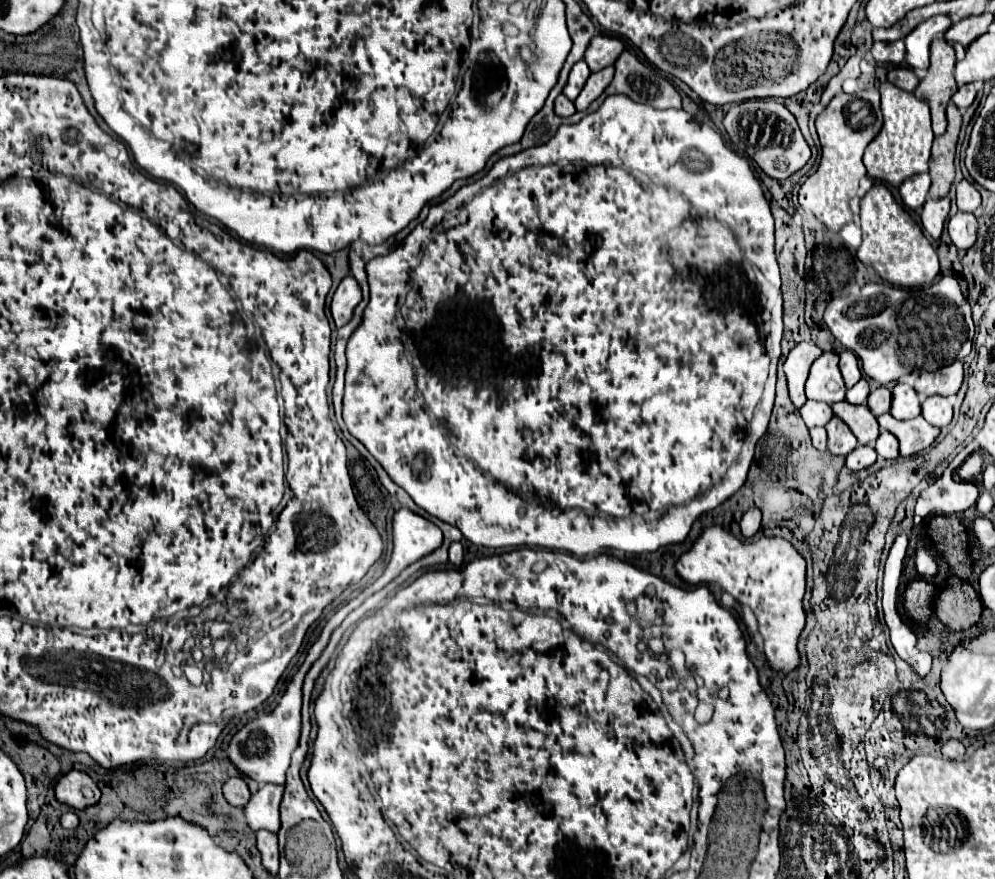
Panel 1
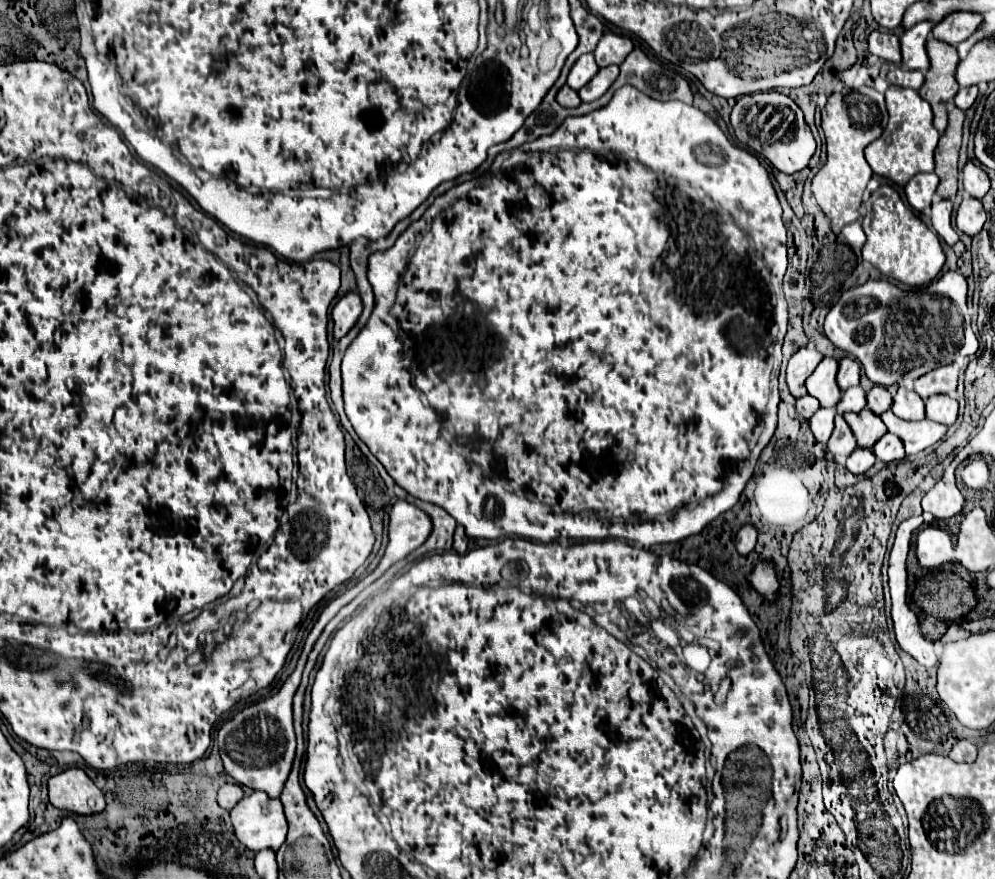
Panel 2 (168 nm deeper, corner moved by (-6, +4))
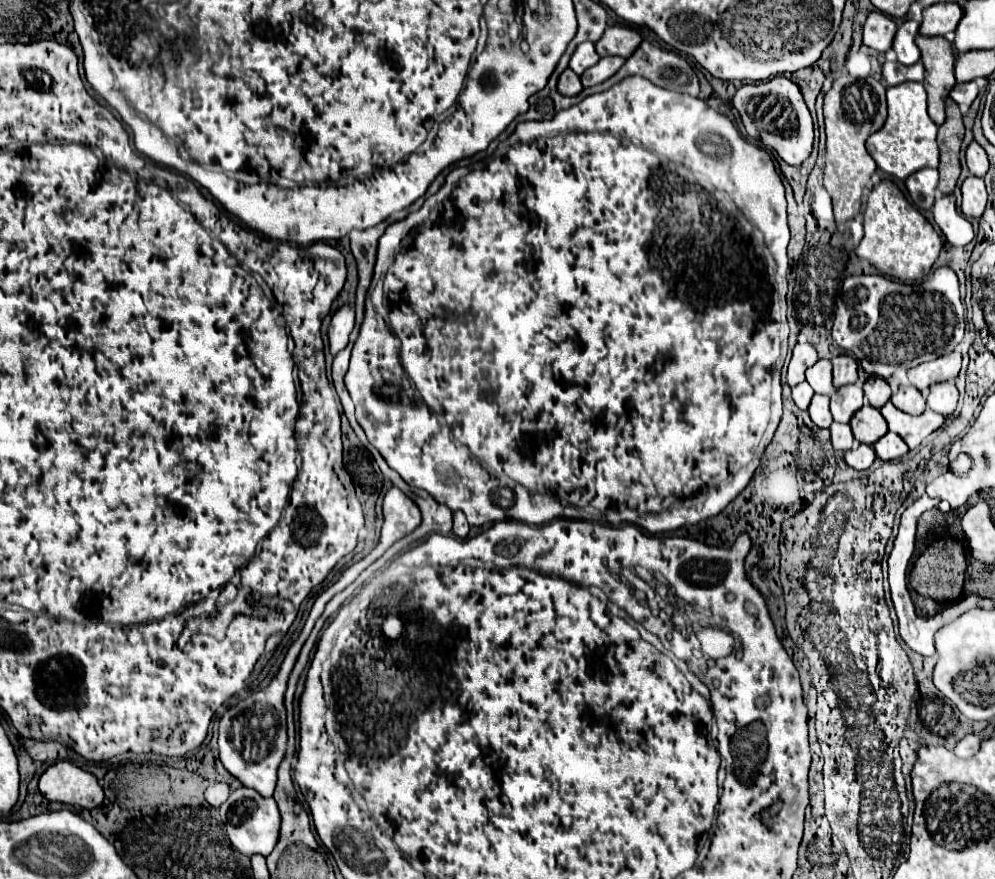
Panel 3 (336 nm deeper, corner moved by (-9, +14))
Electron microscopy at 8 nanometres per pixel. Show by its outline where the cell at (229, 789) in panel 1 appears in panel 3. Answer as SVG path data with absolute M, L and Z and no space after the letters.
M212 783L208 789L206 789L206 801L212 805L212 807L220 807L230 795L230 785L228 783Z

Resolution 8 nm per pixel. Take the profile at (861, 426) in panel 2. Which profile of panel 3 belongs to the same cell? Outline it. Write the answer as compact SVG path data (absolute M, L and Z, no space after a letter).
M868 403L862 409L858 409L858 413L850 419L850 427L852 427L854 437L866 445L874 445L888 431L888 425L886 425L880 409L876 409Z

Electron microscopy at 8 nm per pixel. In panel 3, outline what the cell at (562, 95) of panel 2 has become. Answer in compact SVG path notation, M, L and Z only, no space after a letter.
M566 69L560 79L558 79L558 91L562 95L578 95L582 91L582 83L580 83L580 77L576 73L572 73L570 69Z

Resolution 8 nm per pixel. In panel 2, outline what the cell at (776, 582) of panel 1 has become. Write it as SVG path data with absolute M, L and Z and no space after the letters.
M763 561L759 563L751 577L749 577L749 583L761 591L761 595L769 601L775 601L777 599L777 591L779 591L779 581L777 581L777 575L775 575L775 567L771 561Z

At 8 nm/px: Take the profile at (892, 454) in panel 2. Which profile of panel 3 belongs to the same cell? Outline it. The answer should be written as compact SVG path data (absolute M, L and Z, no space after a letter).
M890 431L884 437L880 437L880 441L876 441L874 449L882 461L892 461L908 453L908 445L896 433L890 433Z

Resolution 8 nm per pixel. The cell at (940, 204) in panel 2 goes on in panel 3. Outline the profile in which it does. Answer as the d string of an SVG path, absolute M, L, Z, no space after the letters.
M940 195L932 207L932 213L934 213L934 221L938 223L950 245L968 245L972 241L974 237L972 225L956 209L954 195Z

